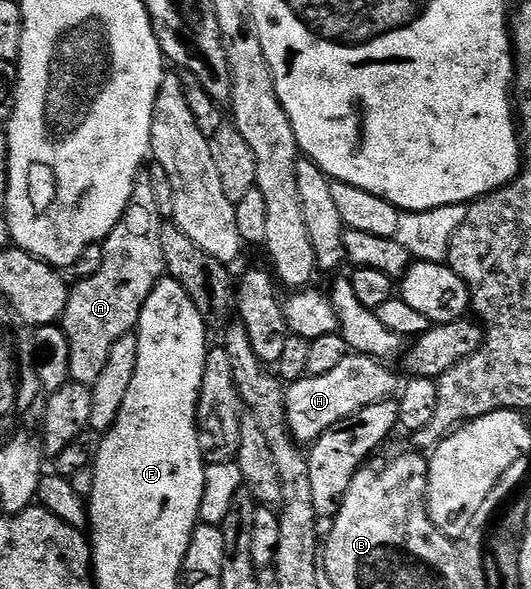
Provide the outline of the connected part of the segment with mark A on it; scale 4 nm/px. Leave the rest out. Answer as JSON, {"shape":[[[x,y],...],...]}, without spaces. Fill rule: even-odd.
{"shape":[[[142,171],[137,175],[137,182],[133,185],[133,194],[129,200],[129,208],[119,219],[116,227],[109,232],[103,242],[105,254],[103,255],[103,267],[90,277],[82,277],[69,290],[65,315],[59,324],[65,330],[67,343],[71,351],[71,367],[69,375],[72,380],[81,385],[92,387],[99,379],[104,365],[107,363],[107,355],[111,355],[111,347],[119,339],[130,336],[136,330],[143,307],[156,287],[158,281],[166,276],[165,260],[163,259],[163,239],[161,238],[161,226],[163,214],[155,203],[155,191],[151,191],[151,179],[148,172]]]}

